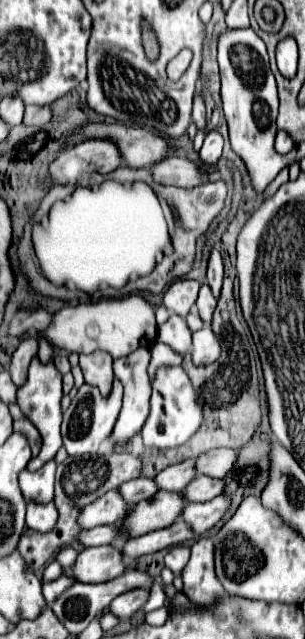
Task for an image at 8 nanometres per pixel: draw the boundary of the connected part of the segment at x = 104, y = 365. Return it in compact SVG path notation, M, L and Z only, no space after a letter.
M95 351L89 355L79 355L79 367L83 371L85 383L97 385L103 395L109 395L109 387L113 383L113 359L105 355L105 351Z

